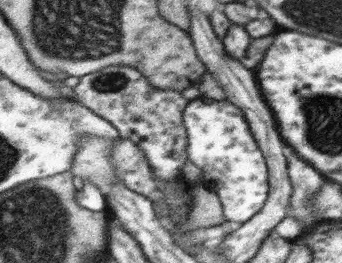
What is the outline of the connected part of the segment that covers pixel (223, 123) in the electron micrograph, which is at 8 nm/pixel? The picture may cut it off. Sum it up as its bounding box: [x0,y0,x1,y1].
[182,96,269,223]

